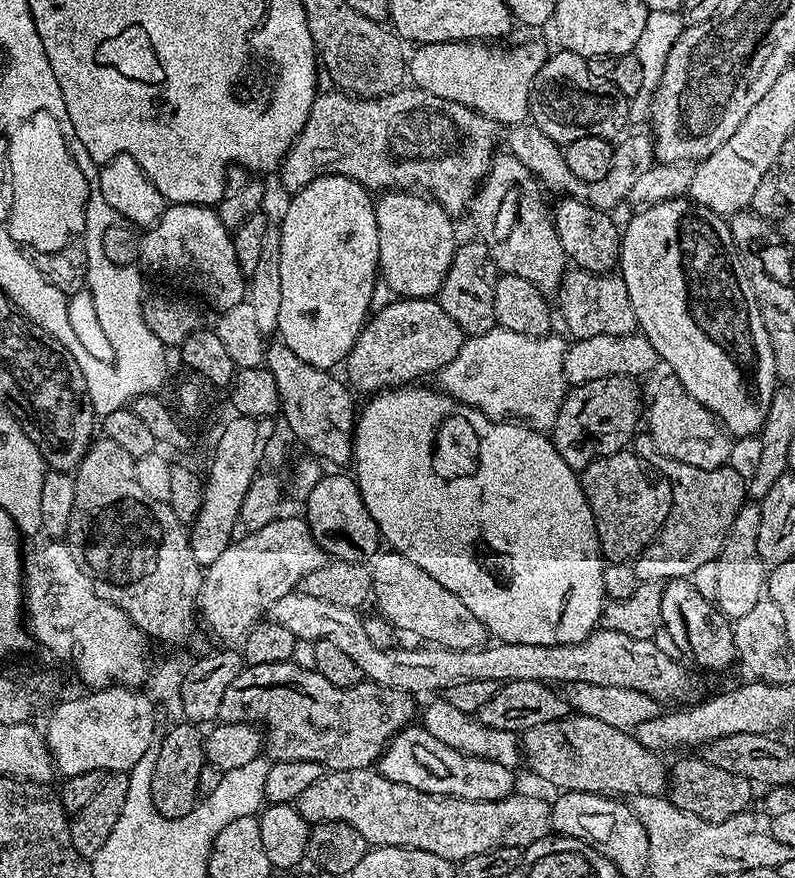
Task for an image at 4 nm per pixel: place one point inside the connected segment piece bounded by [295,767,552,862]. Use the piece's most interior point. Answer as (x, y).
(386, 813)

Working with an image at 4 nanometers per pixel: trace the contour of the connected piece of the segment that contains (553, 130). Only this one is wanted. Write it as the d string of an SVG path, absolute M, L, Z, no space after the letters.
M556 50L545 59L532 83L530 120L546 138L561 146L591 136L615 141L628 124L628 104L629 97L624 96L618 86L590 71L585 57Z

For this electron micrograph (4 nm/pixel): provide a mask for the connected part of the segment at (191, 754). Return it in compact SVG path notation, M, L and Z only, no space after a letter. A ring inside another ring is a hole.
M179 722L168 733L163 733L158 750L158 762L150 765L152 778L152 801L168 820L177 820L190 814L198 803L198 778L206 763L204 758L204 736L195 724Z

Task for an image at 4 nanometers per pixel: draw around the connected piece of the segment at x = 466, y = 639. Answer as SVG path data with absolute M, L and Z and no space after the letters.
M381 550L376 553L370 567L372 569L372 596L374 604L376 600L377 606L380 607L377 608L379 615L386 617L401 633L409 632L410 635L420 639L417 641L442 648L453 648L459 652L485 647L486 629L484 624L478 622L474 618L474 614L470 614L470 610L466 610L466 606L462 606L459 598L450 594L450 590L446 590L442 586L442 582L430 578L430 574L426 574L426 570L422 570L422 566L410 562L410 558L406 558L401 552Z

